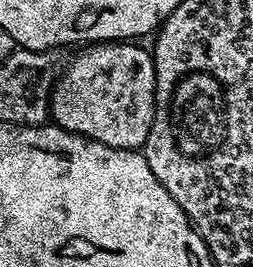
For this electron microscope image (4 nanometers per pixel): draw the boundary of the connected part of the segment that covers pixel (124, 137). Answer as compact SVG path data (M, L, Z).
M93 43L82 48L69 66L60 70L53 95L49 99L52 120L62 129L90 137L116 149L140 150L151 131L155 102L153 92L157 90L153 54L148 48L140 49L137 43Z

